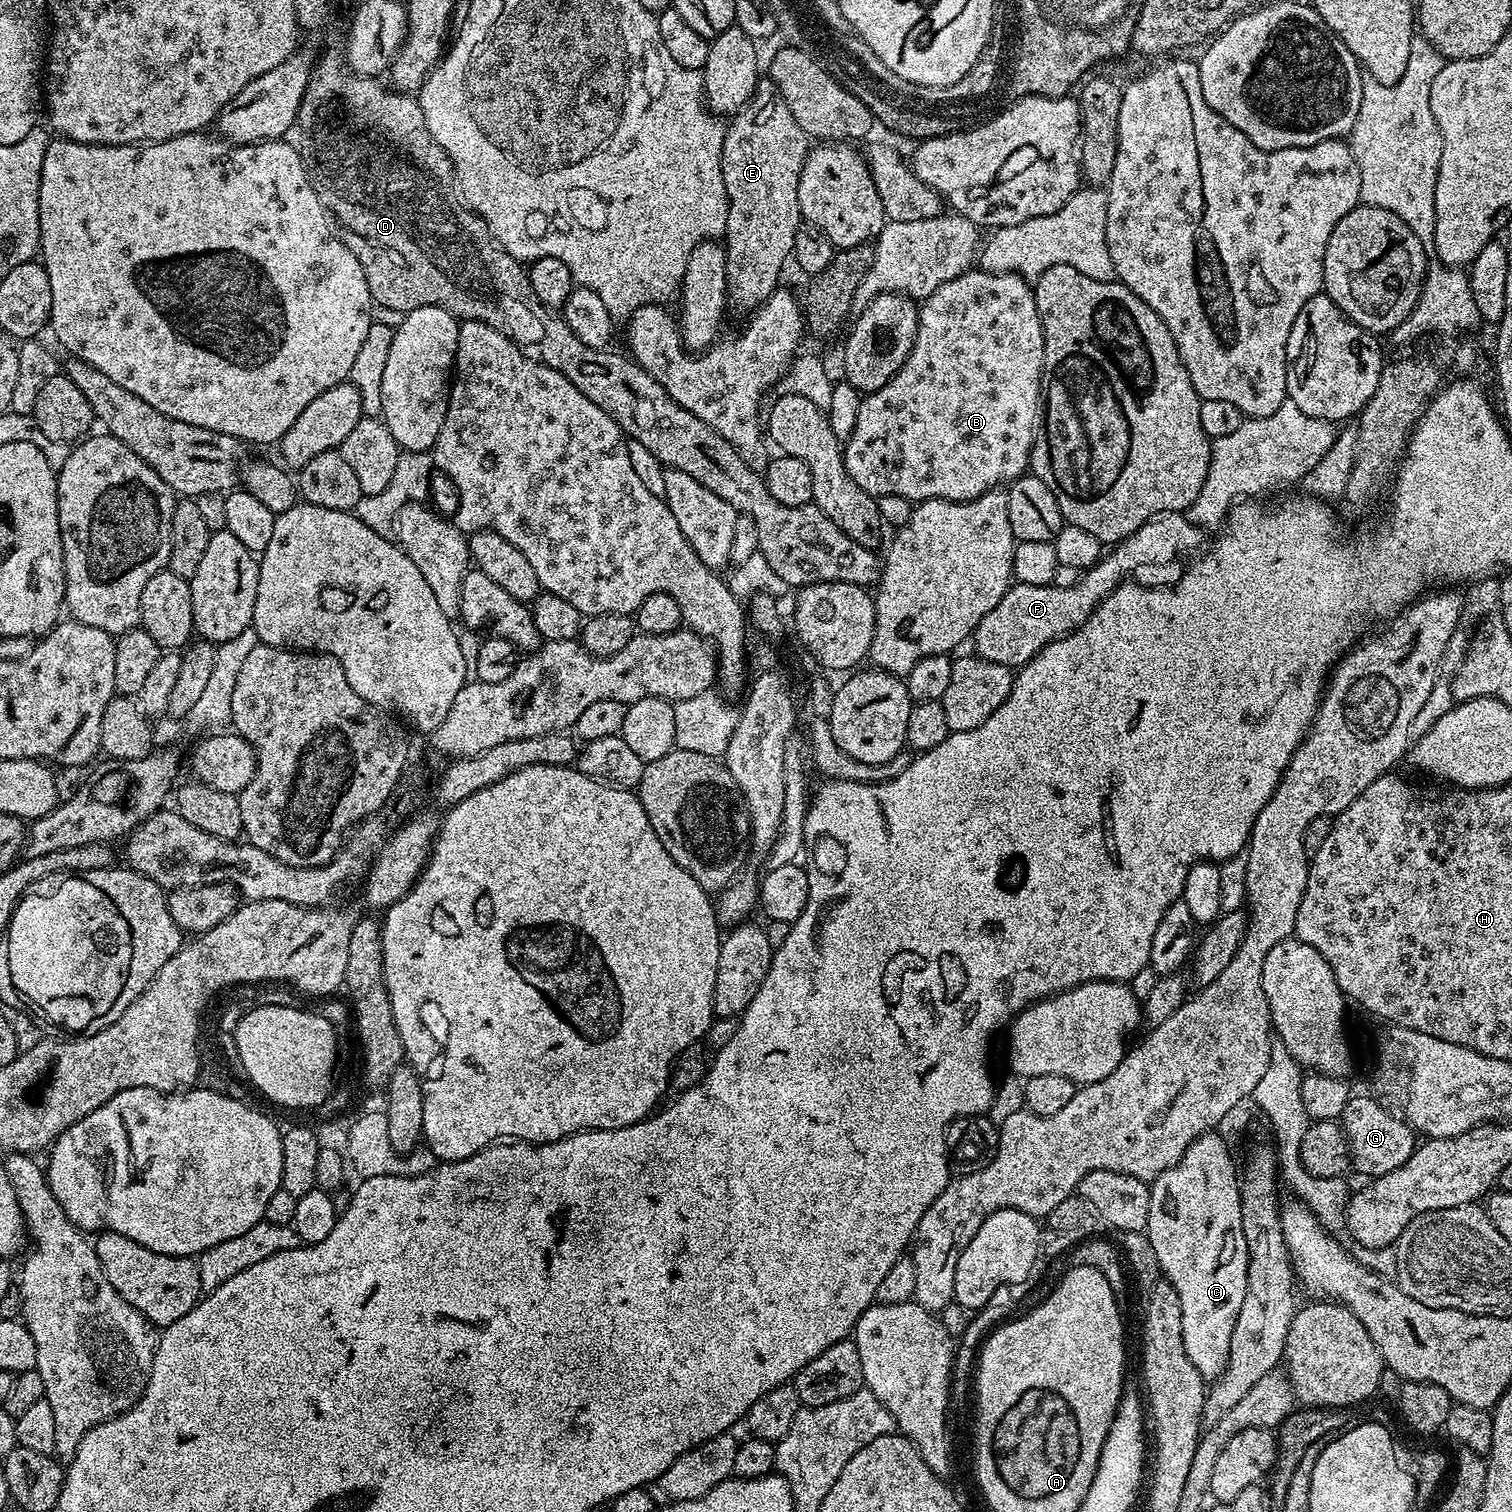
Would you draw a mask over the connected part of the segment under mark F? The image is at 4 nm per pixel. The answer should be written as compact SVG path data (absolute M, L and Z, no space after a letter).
M1164 512L1160 516L1148 520L1134 534L1121 540L1111 550L1101 555L1099 562L1083 573L1081 580L1059 588L1053 582L1046 586L1030 586L1013 583L1008 593L978 622L970 637L975 655L984 660L998 662L998 666L1006 666L1019 670L1040 653L1045 646L1060 640L1070 632L1076 631L1090 618L1090 614L1119 584L1129 579L1131 572L1144 568L1147 564L1168 564L1187 552L1195 553L1201 547L1201 529L1196 528L1186 518L1184 512Z

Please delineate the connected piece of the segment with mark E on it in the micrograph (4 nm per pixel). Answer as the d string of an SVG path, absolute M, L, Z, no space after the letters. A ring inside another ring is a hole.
M757 79L754 94L742 111L731 117L722 142L722 178L728 195L722 243L726 254L728 298L733 309L759 308L772 297L781 283L784 263L789 263L792 255L794 234L798 234L802 223L798 206L798 178L802 178L802 166L809 151L810 138L802 126L798 126L794 114L790 114L790 106L786 106L780 91L772 85L771 79Z

